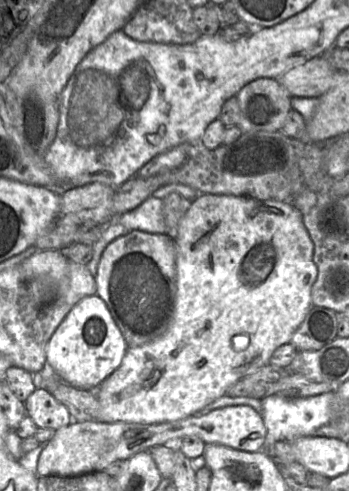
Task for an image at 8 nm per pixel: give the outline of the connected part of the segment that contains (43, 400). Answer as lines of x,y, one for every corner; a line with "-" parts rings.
45,389
34,390
24,402
24,406
26,415
38,428
56,431
72,422
68,409

